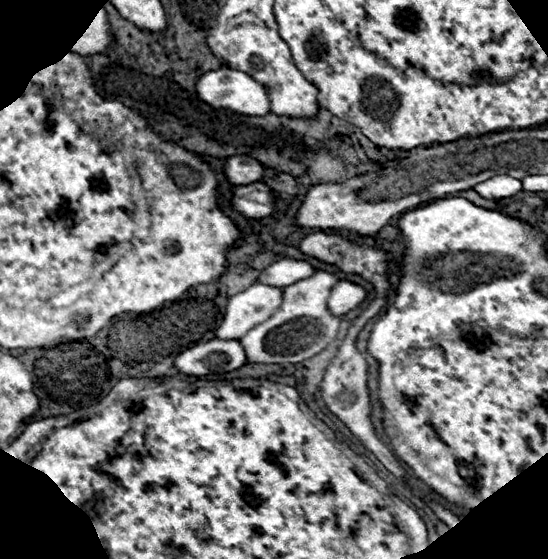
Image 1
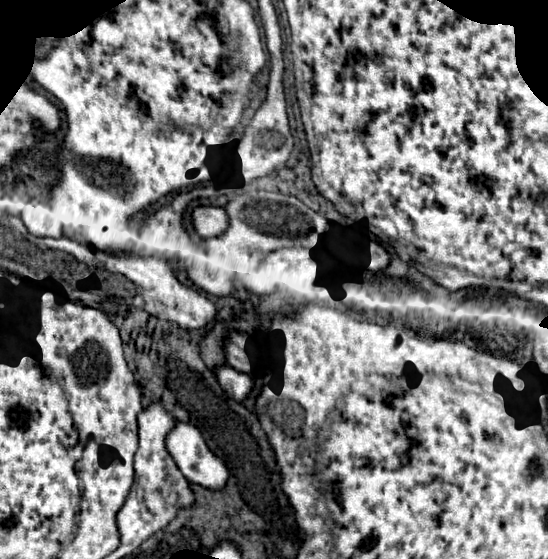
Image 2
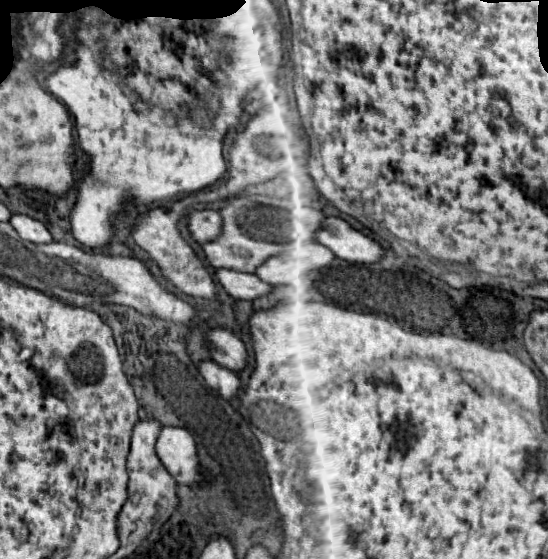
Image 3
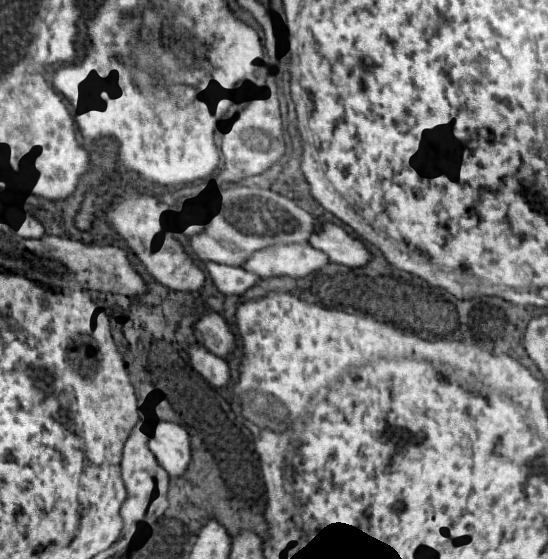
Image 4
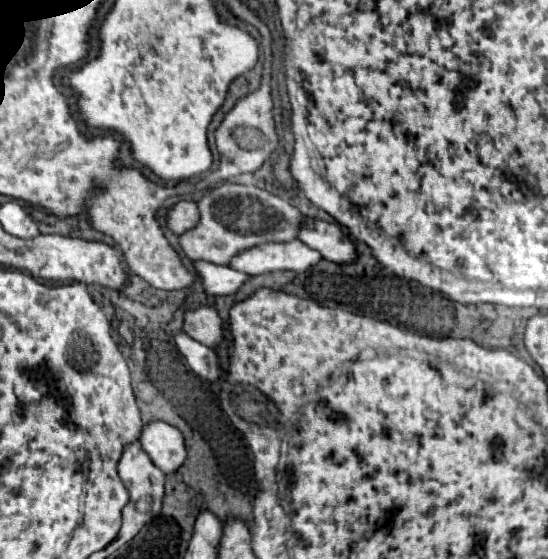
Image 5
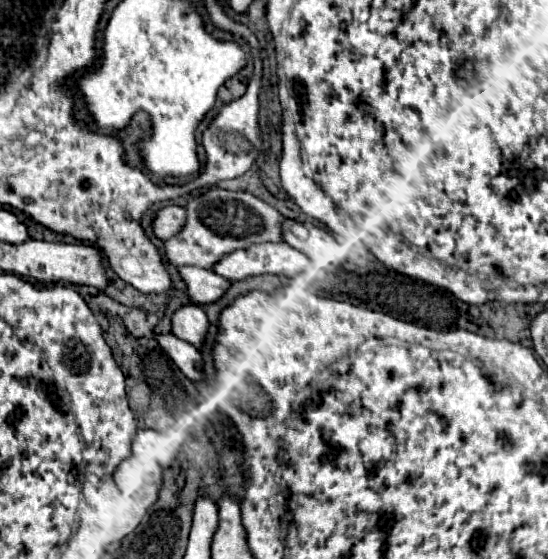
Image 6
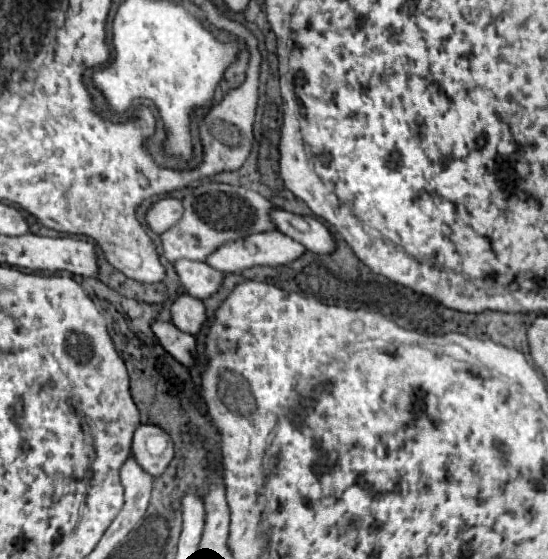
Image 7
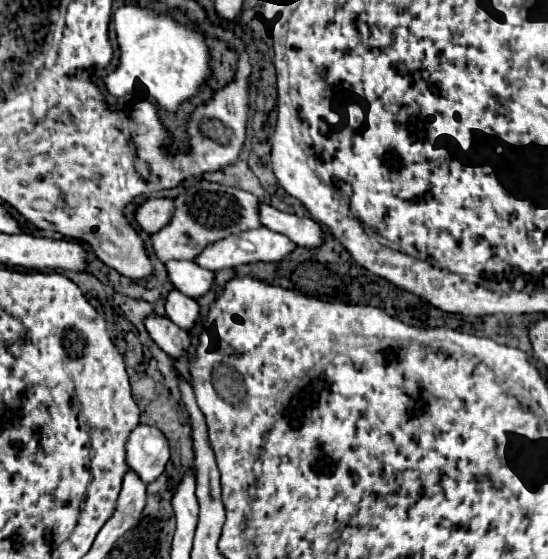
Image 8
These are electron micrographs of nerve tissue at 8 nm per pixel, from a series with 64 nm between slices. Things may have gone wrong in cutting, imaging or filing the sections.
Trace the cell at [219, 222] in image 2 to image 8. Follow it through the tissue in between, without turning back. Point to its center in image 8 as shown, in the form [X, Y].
[153, 214]

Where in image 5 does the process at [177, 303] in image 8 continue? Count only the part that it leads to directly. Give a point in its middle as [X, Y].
[202, 323]

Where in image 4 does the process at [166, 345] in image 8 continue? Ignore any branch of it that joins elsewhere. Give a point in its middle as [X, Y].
[218, 373]

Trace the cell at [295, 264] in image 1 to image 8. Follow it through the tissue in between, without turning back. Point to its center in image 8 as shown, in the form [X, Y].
[193, 282]

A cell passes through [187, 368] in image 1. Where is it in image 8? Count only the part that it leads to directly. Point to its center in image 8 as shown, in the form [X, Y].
[305, 233]

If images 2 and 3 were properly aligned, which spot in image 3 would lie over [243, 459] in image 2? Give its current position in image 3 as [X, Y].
[238, 463]

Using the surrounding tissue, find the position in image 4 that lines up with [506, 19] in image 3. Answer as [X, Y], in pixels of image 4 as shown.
[507, 25]

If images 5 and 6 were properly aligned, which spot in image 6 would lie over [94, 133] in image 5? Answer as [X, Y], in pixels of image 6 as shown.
[89, 139]

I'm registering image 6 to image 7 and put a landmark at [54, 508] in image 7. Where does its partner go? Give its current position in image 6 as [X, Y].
[49, 514]

